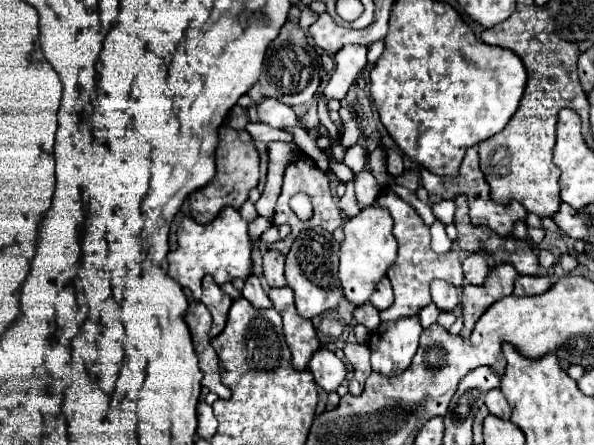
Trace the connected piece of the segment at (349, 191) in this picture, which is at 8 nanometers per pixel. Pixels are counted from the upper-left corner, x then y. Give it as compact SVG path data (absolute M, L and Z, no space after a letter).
M352 183L346 185L346 193L344 193L344 197L340 199L340 209L344 211L344 215L346 215L348 219L360 213L360 205L358 205L358 201L356 201L356 197L354 197L354 185L352 185Z

